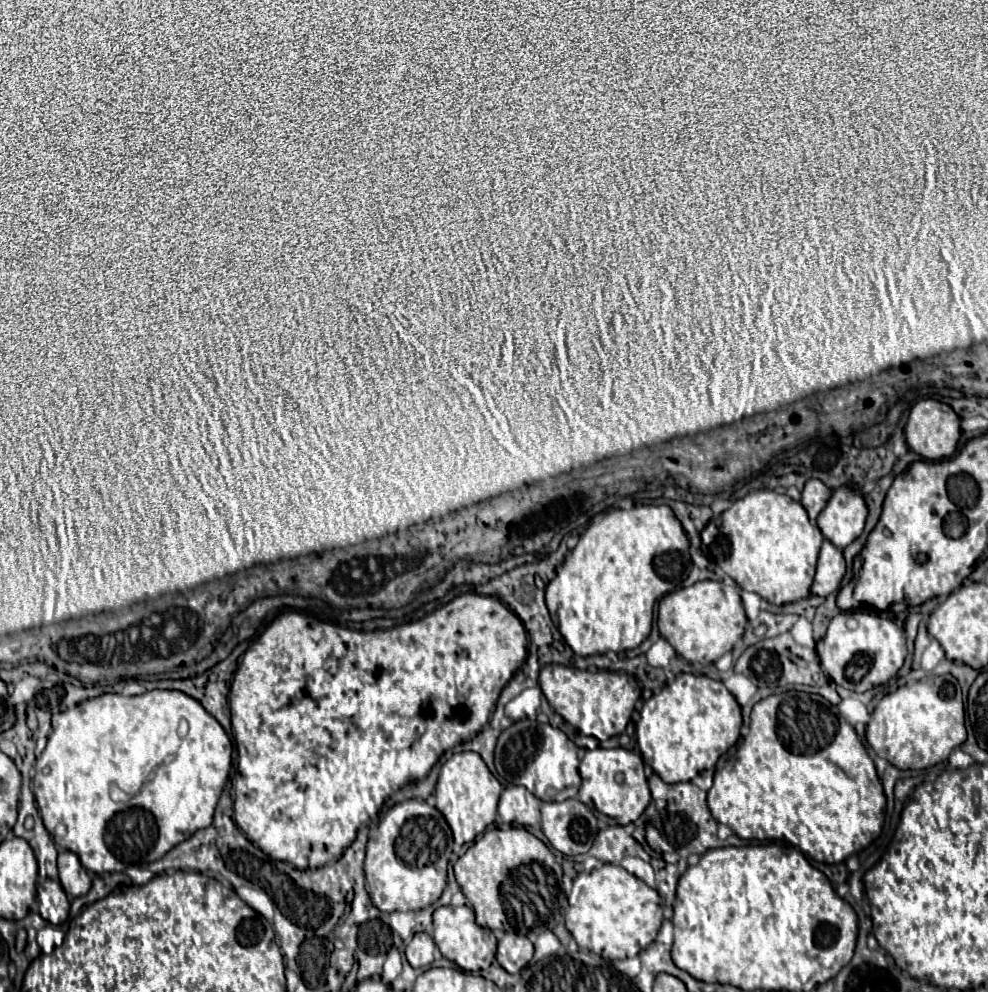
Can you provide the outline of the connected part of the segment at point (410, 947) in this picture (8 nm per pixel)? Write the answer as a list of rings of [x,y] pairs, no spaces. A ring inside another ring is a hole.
[[[416,933],[414,939],[406,945],[406,959],[414,969],[424,969],[434,961],[434,939],[426,933]]]

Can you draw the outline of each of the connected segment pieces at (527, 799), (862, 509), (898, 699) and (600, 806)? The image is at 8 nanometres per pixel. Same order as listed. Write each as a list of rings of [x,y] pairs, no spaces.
[[[510,785],[502,791],[498,801],[498,822],[522,827],[538,827],[540,825],[540,805],[528,789]]]
[[[840,485],[832,491],[830,503],[818,515],[818,527],[822,535],[838,549],[848,547],[864,531],[868,517],[868,503],[860,489],[852,485]]]
[[[938,675],[898,687],[874,709],[866,725],[866,741],[874,753],[898,769],[926,769],[944,763],[948,755],[966,741],[964,705],[958,681]]]
[[[616,747],[616,749],[594,749],[586,751],[580,761],[580,777],[582,787],[578,793],[578,799],[590,807],[590,811],[596,811],[604,817],[610,825],[630,825],[634,823],[644,809],[648,807],[652,795],[648,789],[648,781],[644,775],[644,761],[638,753],[632,753],[628,749]]]

